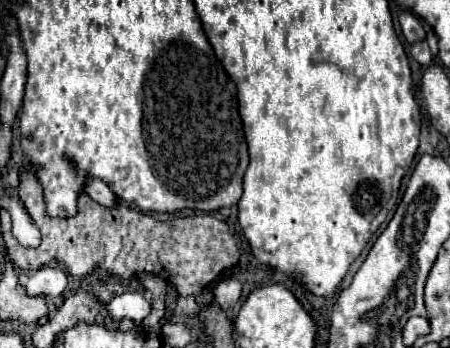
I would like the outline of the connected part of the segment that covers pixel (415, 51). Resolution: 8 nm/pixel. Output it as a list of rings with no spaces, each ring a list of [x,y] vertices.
[[[421,41],[421,43],[415,43],[413,47],[411,47],[411,55],[421,63],[421,65],[429,65],[431,61],[433,61],[433,55],[431,55],[431,51],[429,51],[429,45],[427,45],[427,41]]]

